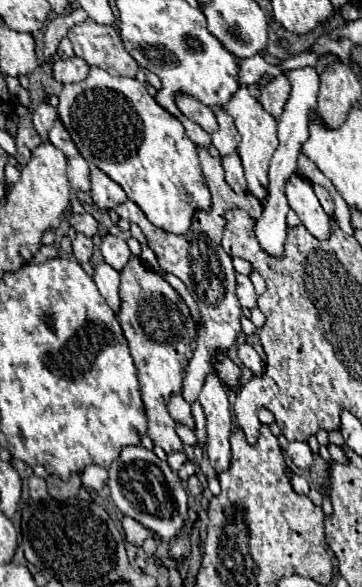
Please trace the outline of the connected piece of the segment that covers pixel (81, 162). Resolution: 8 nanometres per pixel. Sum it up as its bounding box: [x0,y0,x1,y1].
[68,154,90,192]

